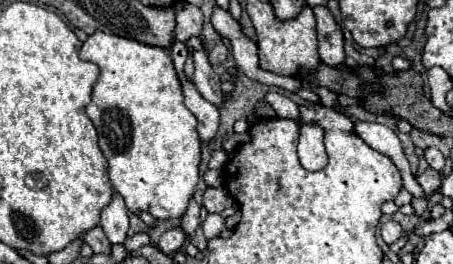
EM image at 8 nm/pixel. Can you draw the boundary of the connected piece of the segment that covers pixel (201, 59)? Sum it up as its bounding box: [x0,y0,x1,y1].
[186,37,222,107]

